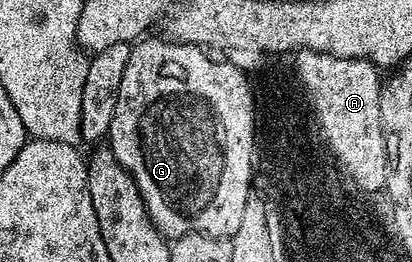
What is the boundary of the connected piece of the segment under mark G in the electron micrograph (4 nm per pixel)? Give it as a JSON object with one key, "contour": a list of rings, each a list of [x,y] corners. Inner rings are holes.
{"contour":[[[162,38],[163,40],[147,39],[140,39],[132,47],[129,62],[125,62],[125,74],[121,78],[121,90],[117,90],[117,106],[113,110],[113,122],[106,135],[111,153],[115,155],[122,168],[135,179],[135,185],[139,188],[147,212],[151,216],[156,230],[163,236],[178,238],[186,232],[200,232],[202,236],[230,238],[235,235],[237,226],[241,226],[245,206],[253,199],[251,175],[255,172],[257,149],[251,144],[251,94],[245,82],[248,73],[240,69],[235,62],[218,64],[217,61],[210,60],[206,56],[208,53],[198,44],[172,42],[167,38]]]}

